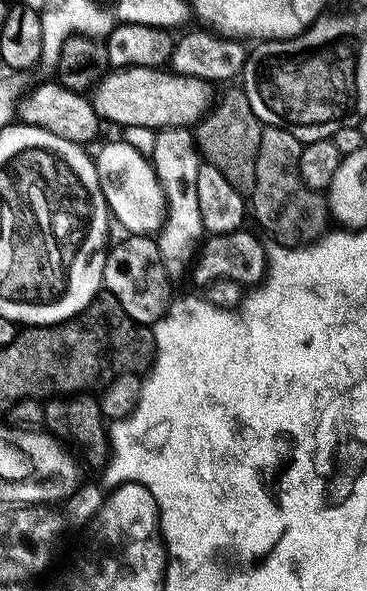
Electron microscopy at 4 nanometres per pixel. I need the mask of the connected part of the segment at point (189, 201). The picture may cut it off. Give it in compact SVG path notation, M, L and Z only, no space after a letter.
M182 126L161 129L156 135L150 161L156 168L166 203L164 225L158 231L156 243L169 278L179 280L187 270L189 273L193 269L198 251L206 238L202 212L198 212L198 172L202 159L196 148L193 131Z

